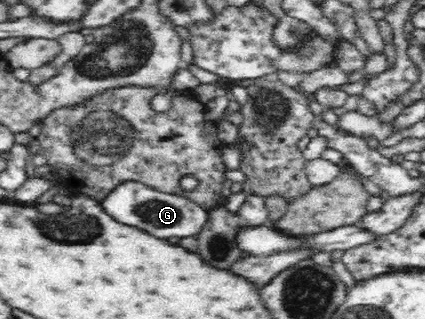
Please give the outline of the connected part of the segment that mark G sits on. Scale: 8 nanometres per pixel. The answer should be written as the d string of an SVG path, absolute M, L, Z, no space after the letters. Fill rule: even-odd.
M125 181L119 184L106 196L102 206L107 210L107 214L117 218L119 222L147 230L157 238L196 236L208 221L208 210L199 207L195 202L176 194L155 190L137 181Z

